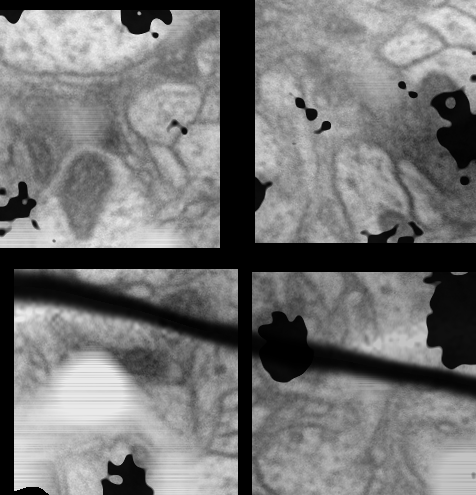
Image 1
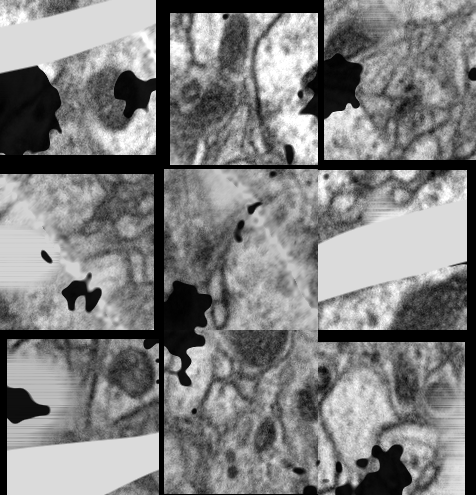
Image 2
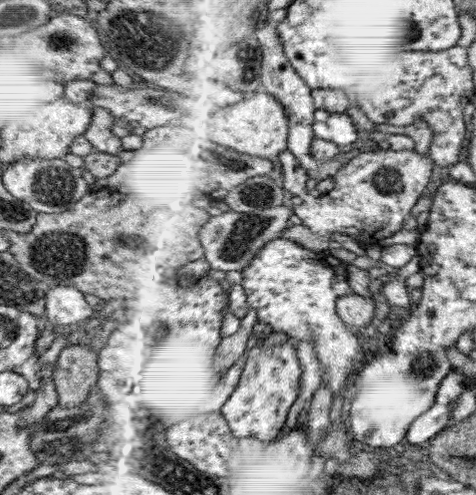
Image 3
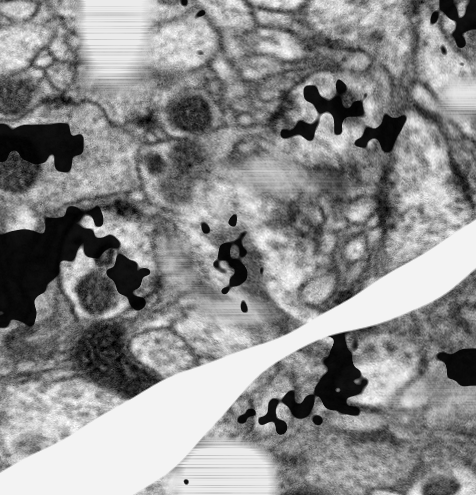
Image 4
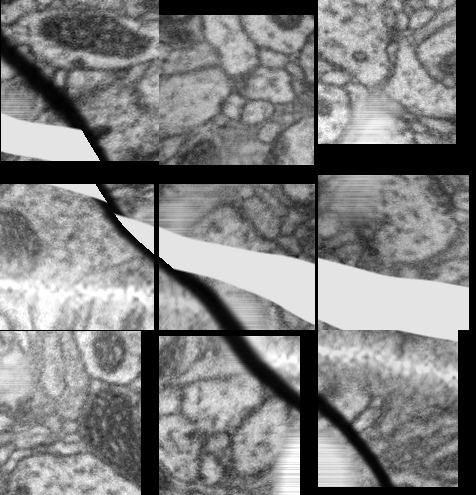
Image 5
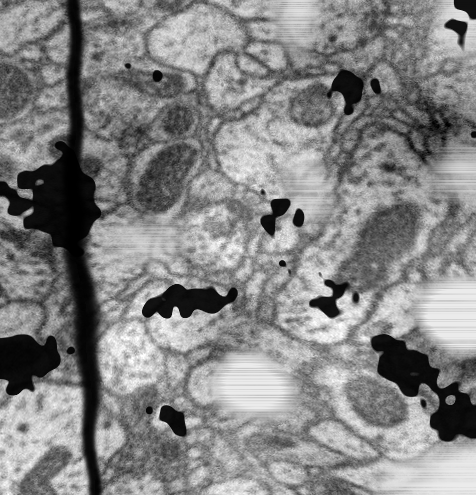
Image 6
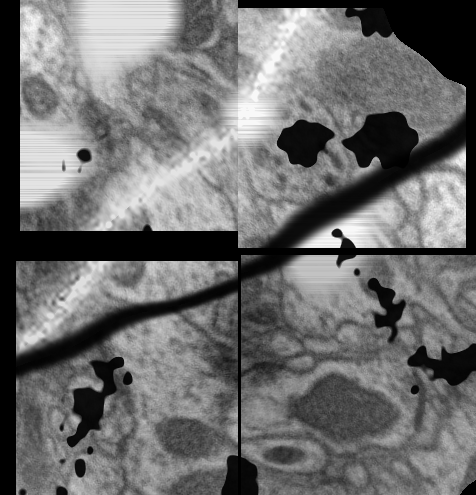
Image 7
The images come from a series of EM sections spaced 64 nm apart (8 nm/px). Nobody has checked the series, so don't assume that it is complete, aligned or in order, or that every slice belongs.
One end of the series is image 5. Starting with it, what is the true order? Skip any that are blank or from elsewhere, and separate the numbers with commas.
5, 4, 3, 1, 6, 2, 7

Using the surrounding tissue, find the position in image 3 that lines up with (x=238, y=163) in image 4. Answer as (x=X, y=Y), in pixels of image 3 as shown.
(x=289, y=228)

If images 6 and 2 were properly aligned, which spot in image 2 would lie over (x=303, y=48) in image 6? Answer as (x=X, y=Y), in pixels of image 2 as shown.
(x=69, y=357)

